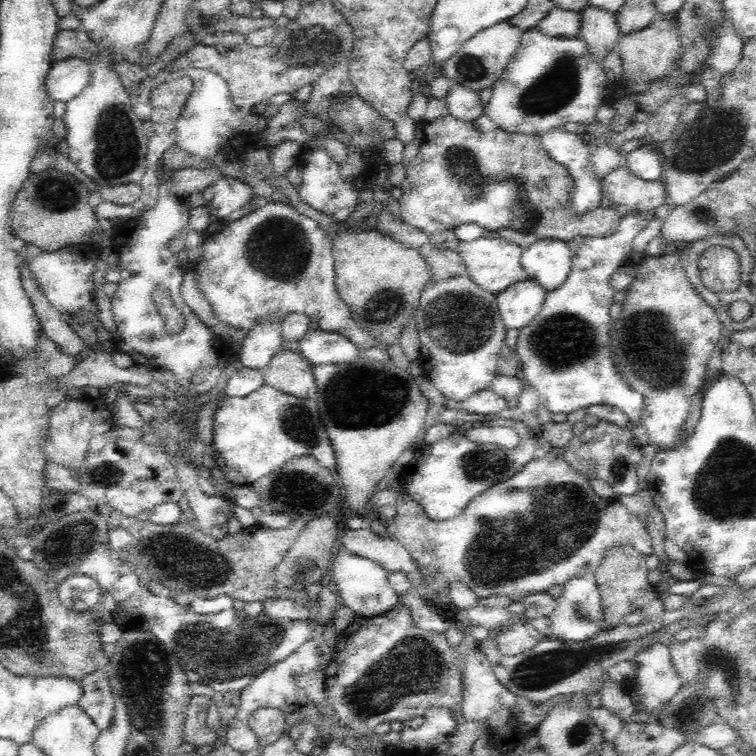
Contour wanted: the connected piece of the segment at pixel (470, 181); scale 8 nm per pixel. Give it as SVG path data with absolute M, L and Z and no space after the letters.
M428 96L428 104L426 109L425 118L420 122L421 132L423 138L421 145L419 146L416 156L406 164L406 178L400 184L402 188L402 195L399 200L399 208L401 212L401 218L405 223L408 223L414 228L419 228L428 234L436 232L436 230L442 230L446 228L456 228L463 224L475 224L484 228L484 230L496 230L500 234L502 240L510 240L514 244L518 244L523 249L530 246L536 240L558 239L561 241L569 241L574 237L593 237L594 235L606 235L614 234L614 230L618 228L618 224L621 220L621 216L616 211L616 208L603 208L598 207L594 210L588 211L582 215L573 215L572 212L572 193L575 185L573 184L573 178L570 176L568 169L559 162L556 162L545 150L542 148L539 135L529 135L524 133L511 133L500 128L496 130L490 130L490 132L481 131L474 126L473 122L464 122L462 120L454 118L447 111L445 99L434 99L432 96Z

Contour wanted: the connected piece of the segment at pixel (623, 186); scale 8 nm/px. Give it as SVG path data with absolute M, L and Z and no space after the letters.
M626 166L615 168L610 174L601 179L603 198L607 198L613 206L626 206L630 214L645 213L648 216L661 204L668 202L664 183L659 179L645 181L630 174Z

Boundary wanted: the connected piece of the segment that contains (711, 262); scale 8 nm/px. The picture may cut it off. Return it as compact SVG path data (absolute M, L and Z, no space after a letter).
M729 247L706 248L698 260L701 281L716 293L732 292L742 281L739 257Z

